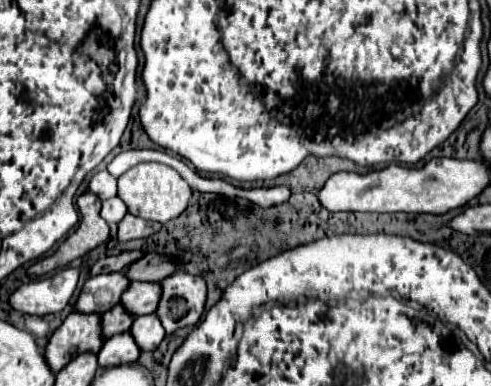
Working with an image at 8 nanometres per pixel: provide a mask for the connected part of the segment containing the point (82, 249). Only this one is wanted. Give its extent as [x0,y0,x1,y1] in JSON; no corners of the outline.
[26,192,108,278]

